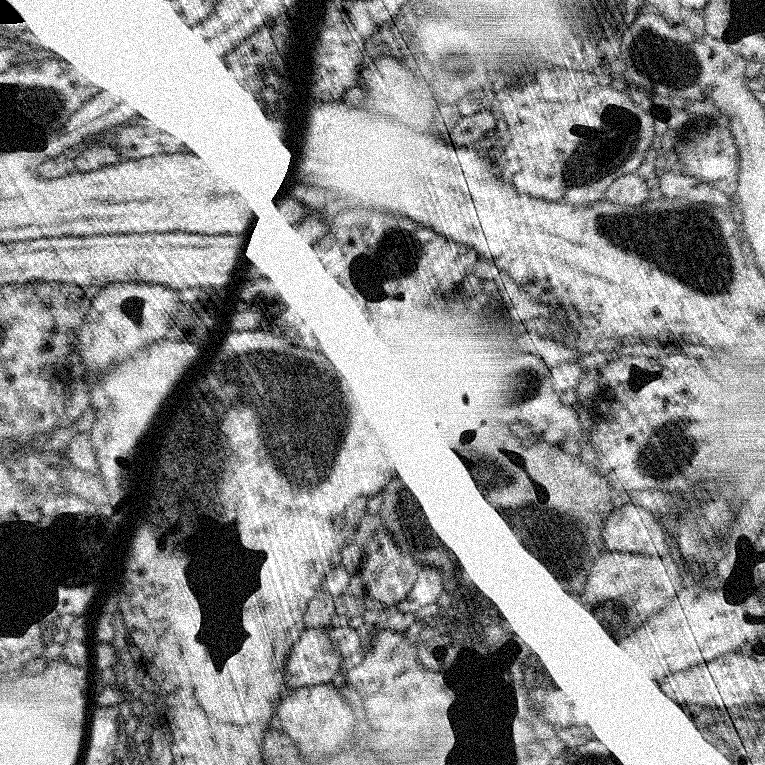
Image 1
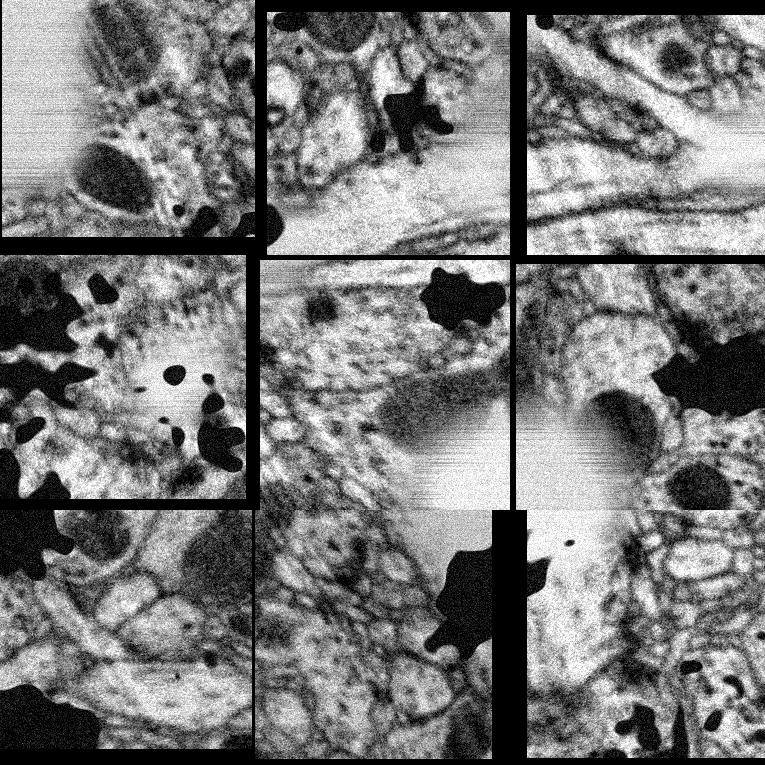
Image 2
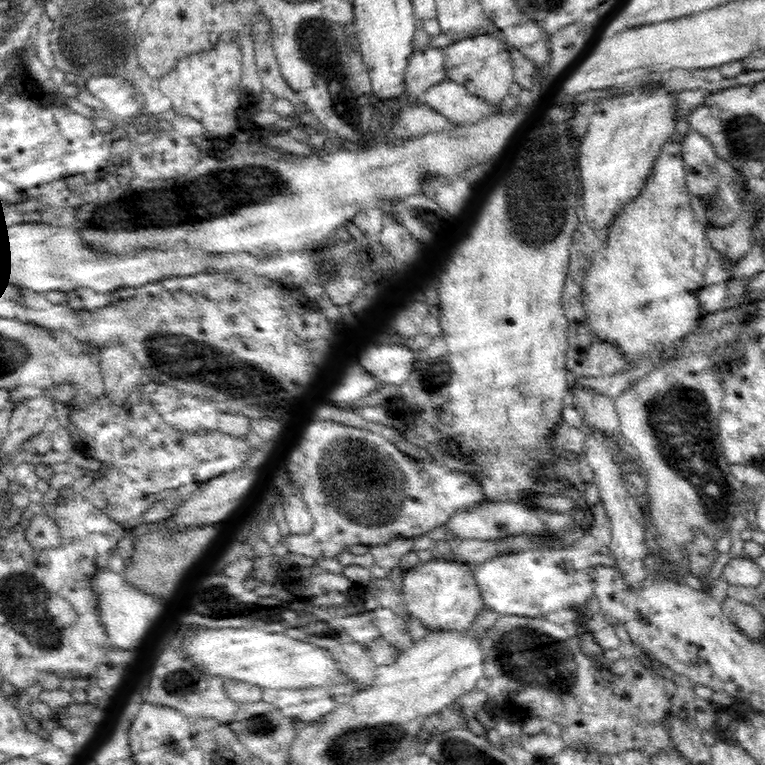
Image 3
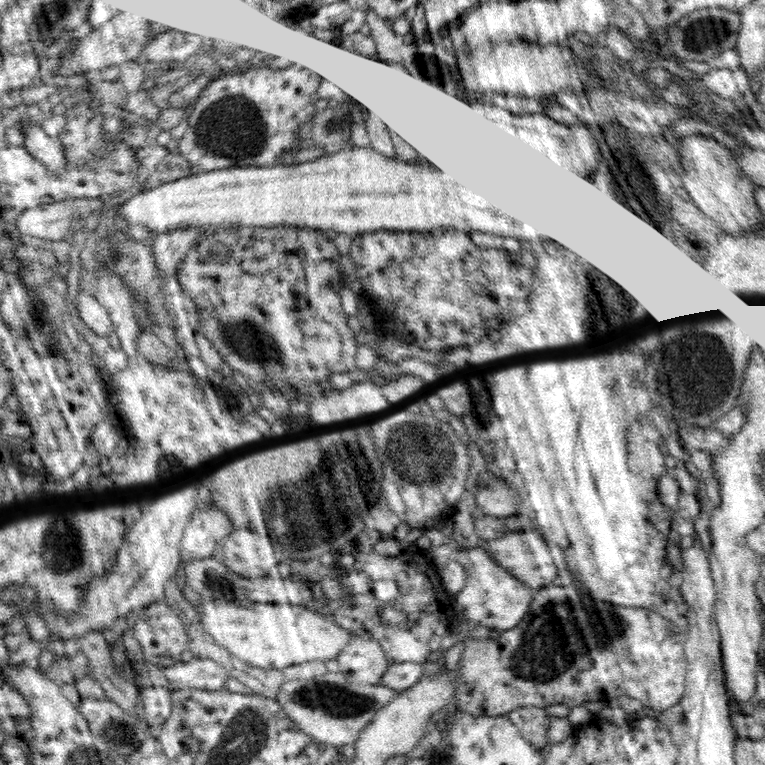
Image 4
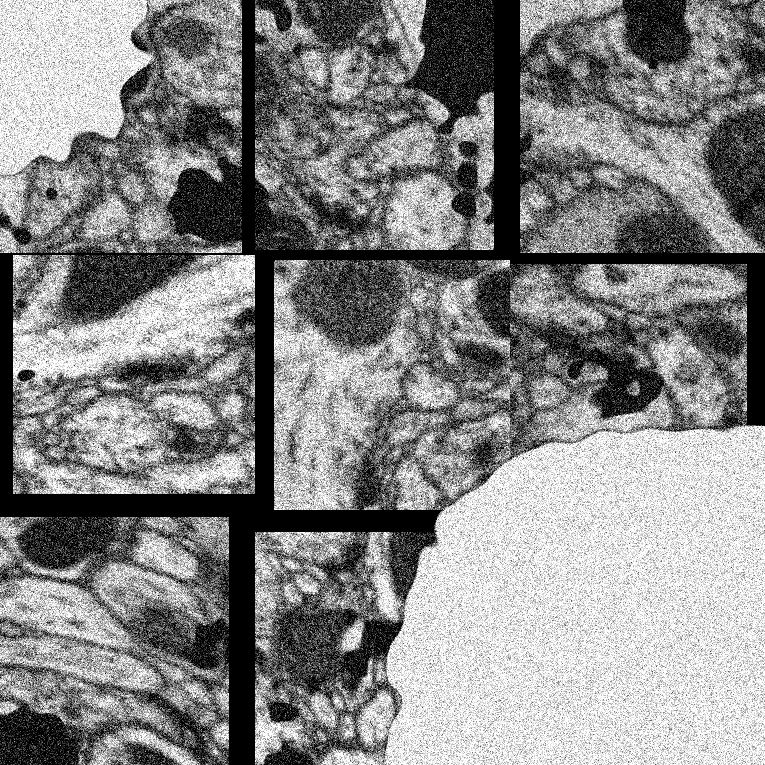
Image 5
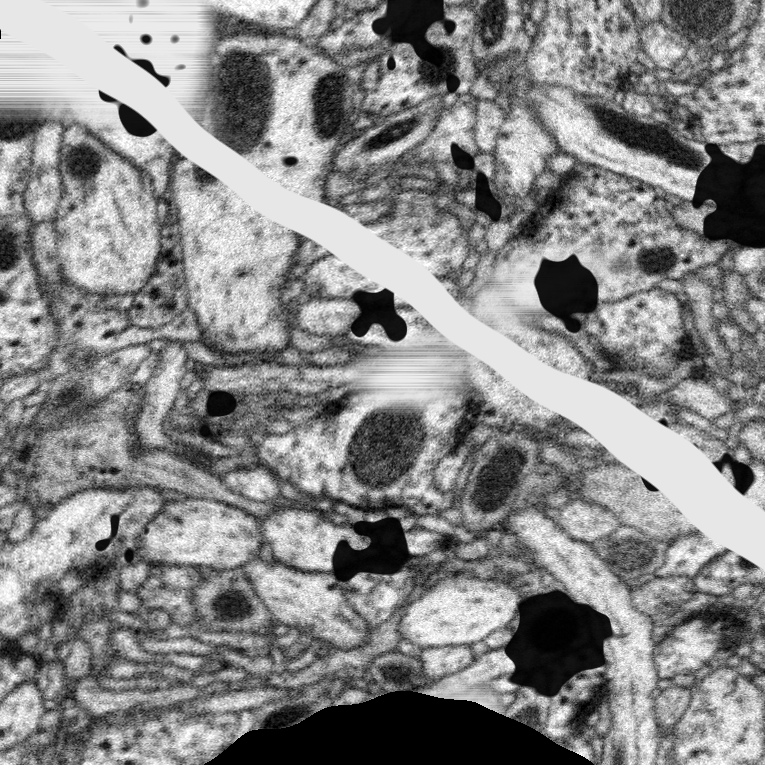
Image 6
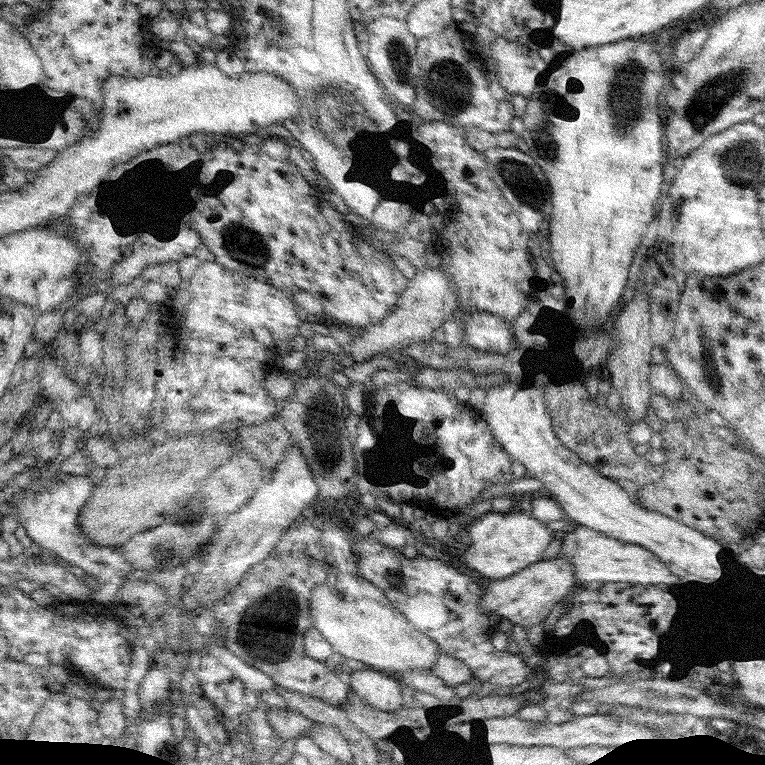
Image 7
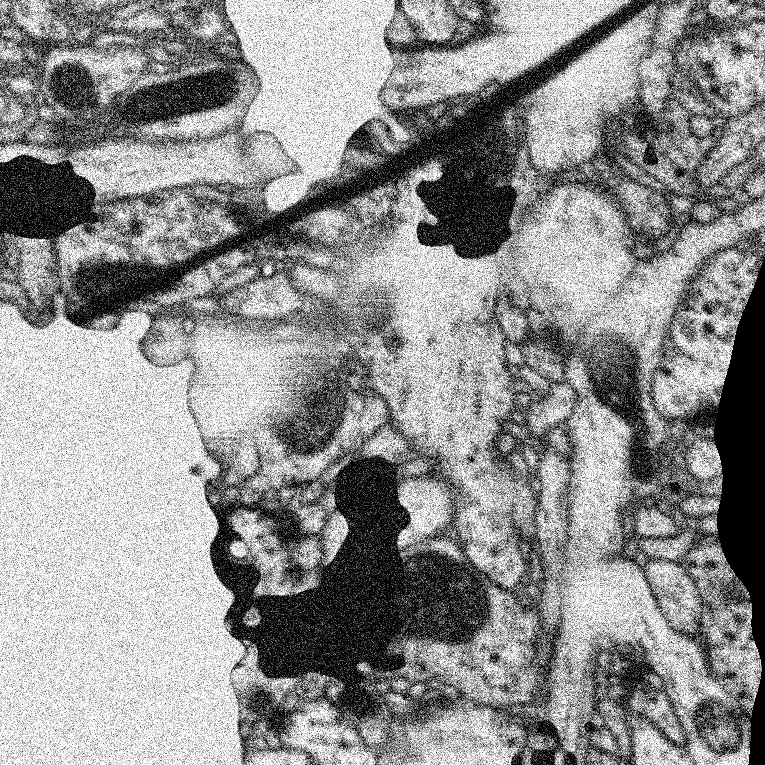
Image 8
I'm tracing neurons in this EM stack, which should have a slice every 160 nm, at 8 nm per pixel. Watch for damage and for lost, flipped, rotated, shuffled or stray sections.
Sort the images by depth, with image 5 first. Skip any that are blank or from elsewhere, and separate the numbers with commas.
5, 1, 2, 4, 8, 3, 6, 7

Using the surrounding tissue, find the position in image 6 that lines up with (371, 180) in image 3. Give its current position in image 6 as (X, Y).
(485, 68)

